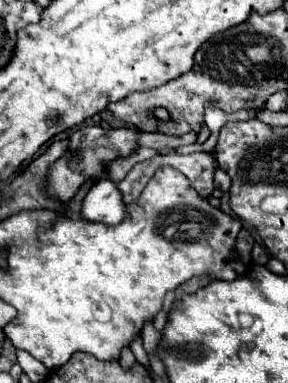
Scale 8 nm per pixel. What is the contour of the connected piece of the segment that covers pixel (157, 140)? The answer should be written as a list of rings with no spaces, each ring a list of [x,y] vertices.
[[[141,132],[139,134],[139,144],[141,146],[149,146],[149,148],[163,148],[163,146],[171,146],[171,148],[179,148],[183,144],[193,144],[195,142],[195,134],[183,134],[183,136],[167,136],[161,132]]]

